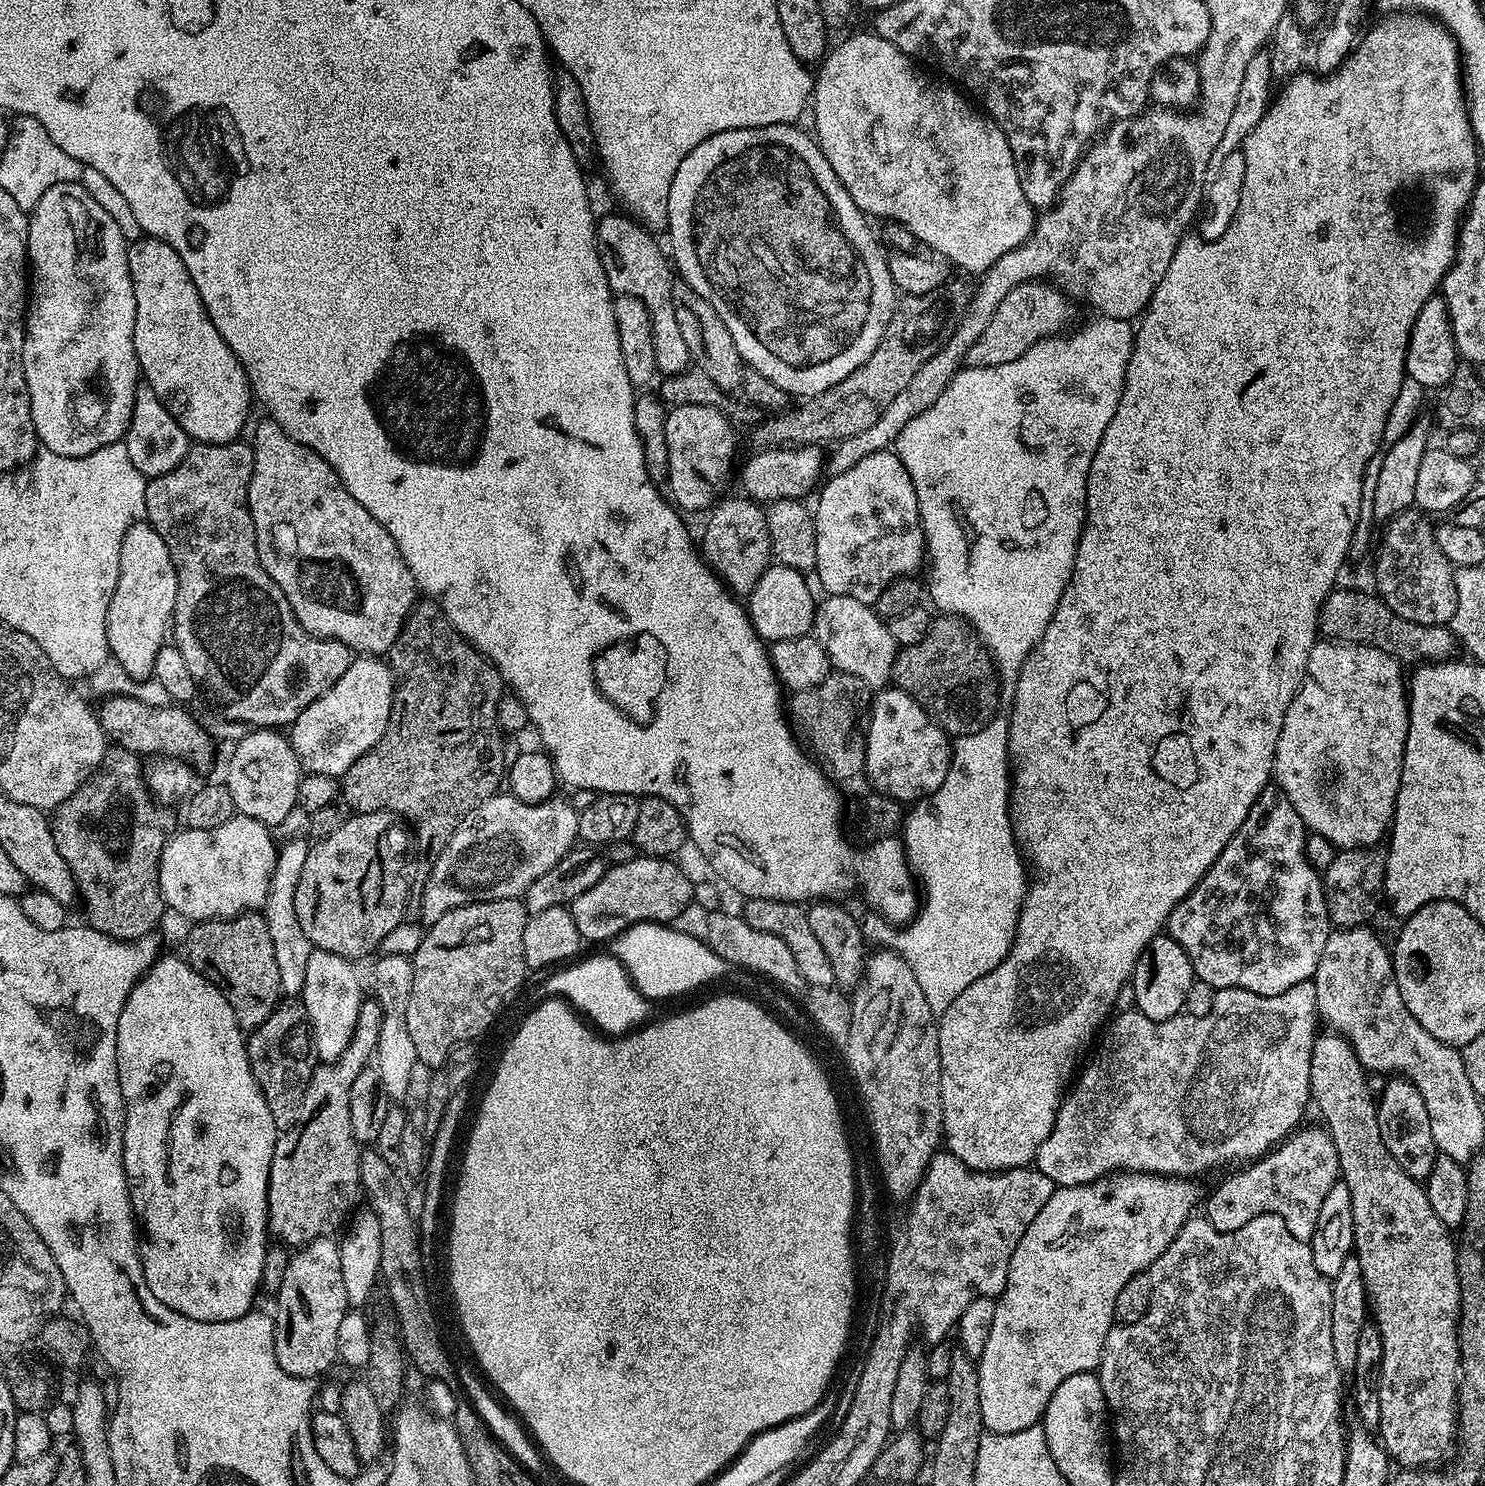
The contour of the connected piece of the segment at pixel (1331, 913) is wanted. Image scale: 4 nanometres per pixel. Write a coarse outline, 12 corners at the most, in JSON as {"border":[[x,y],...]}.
{"border":[[1337,851],[1322,874],[1328,919],[1359,928],[1382,908],[1383,851]]}

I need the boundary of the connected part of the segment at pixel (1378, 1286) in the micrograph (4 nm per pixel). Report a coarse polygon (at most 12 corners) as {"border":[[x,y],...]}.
{"border":[[1352,1043],[1310,1054],[1382,1338],[1379,1439],[1456,1439],[1457,1241],[1386,1150]]}

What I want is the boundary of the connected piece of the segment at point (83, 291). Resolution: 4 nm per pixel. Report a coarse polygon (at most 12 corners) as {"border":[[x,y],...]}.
{"border":[[84,185],[28,218],[37,441],[119,443],[142,373],[128,244]]}

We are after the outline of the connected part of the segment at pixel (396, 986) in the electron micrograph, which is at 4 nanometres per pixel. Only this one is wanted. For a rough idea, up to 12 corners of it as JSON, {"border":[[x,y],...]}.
{"border":[[381,955],[371,995],[384,1017],[374,1067],[385,1097],[407,1094],[418,1068],[406,1030],[412,962]]}

